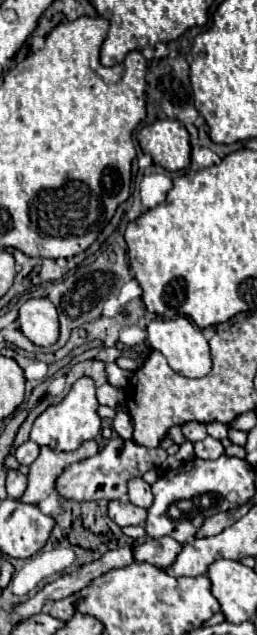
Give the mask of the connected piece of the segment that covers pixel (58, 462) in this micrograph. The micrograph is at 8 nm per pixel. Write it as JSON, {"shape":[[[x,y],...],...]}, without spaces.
{"shape":[[[94,440],[84,442],[80,448],[72,452],[58,452],[48,446],[40,446],[38,458],[30,464],[28,488],[20,500],[38,504],[40,500],[48,498],[52,492],[56,492],[56,480],[66,470],[66,466],[90,458],[96,452],[98,452],[98,444]]]}

